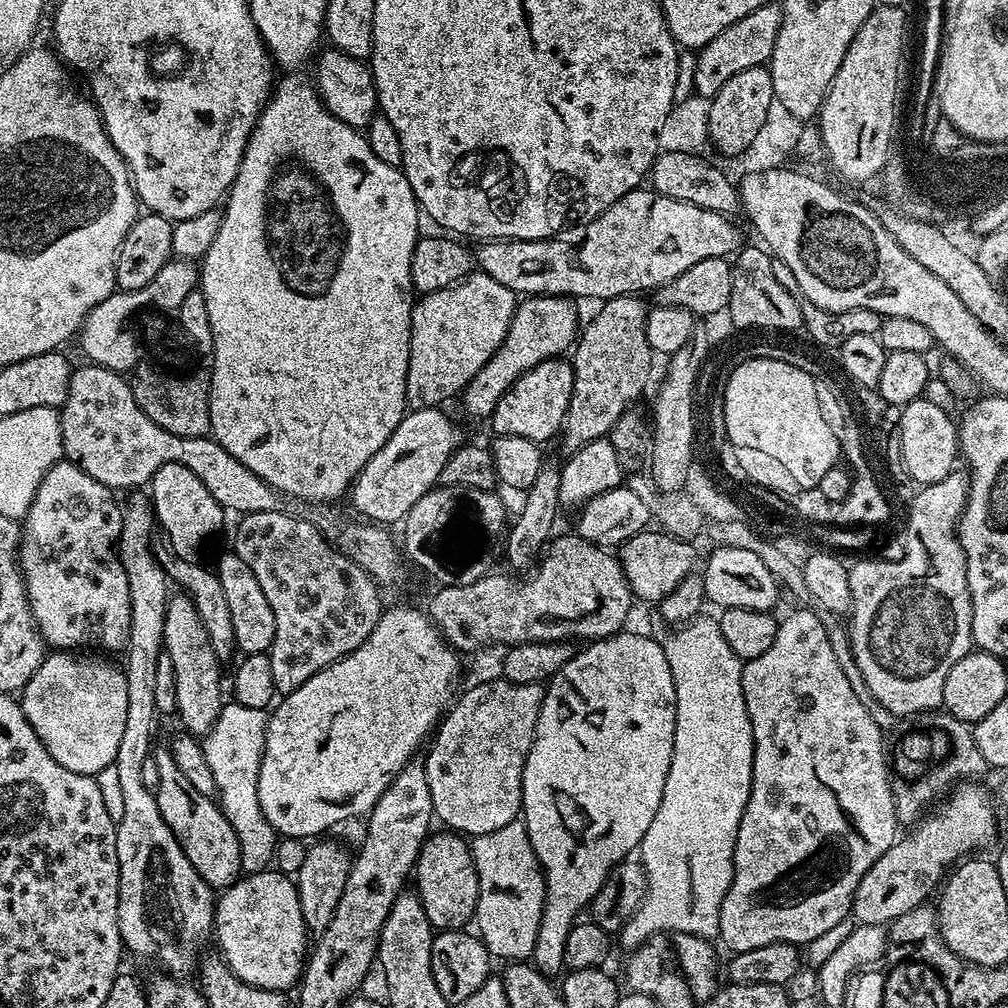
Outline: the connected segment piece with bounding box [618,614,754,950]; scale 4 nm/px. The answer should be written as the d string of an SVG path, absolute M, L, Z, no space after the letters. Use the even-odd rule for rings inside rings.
M701 614L686 624L673 627L669 632L672 633L663 637L662 643L666 662L670 662L676 695L674 754L670 762L670 774L666 774L666 786L662 790L658 814L654 814L654 822L650 822L650 830L646 830L638 849L640 865L646 870L648 893L618 933L624 950L636 948L655 932L695 932L697 936L705 938L719 937L718 918L722 910L722 898L726 898L726 890L730 890L732 881L732 855L736 849L738 826L752 789L754 730L742 690L744 664L738 654L730 650L726 638L722 638L719 623L713 617L711 620L708 614Z

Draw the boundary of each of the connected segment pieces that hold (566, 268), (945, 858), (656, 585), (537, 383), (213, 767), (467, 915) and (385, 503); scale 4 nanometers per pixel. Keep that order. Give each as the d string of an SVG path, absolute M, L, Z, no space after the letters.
M641 186L634 191L626 193L618 202L614 202L602 214L598 214L593 220L586 220L579 224L572 225L571 228L564 229L558 236L551 236L545 240L485 240L475 249L474 264L481 272L485 272L494 282L502 282L511 292L519 294L521 297L530 296L567 296L577 298L576 296L589 296L595 302L613 300L619 296L630 296L633 294L651 293L653 290L661 288L663 284L669 284L678 274L686 274L690 266L702 262L706 258L718 258L719 256L728 258L741 247L740 232L731 224L732 220L727 215L714 210L703 209L700 206L692 205L690 202L679 201L676 198L666 198L662 194L653 192L647 187Z
M980 782L959 785L944 803L939 805L941 808L936 816L925 815L909 831L913 831L909 836L901 835L890 850L886 850L886 854L874 862L874 866L866 870L852 899L851 915L856 924L888 926L893 920L902 918L902 914L925 903L928 895L937 891L953 865L969 854L979 853L976 852L979 848L988 848L995 842L998 808L993 793L991 796Z
M652 531L639 532L618 548L618 559L626 574L626 582L637 601L659 602L666 598L666 594L670 594L670 590L674 590L674 586L678 586L678 582L682 582L682 578L693 575L698 568L698 553L691 545L680 541L667 531Z
M557 358L538 362L526 374L522 374L502 394L498 406L494 406L490 417L492 432L497 436L518 434L518 438L530 438L537 442L545 442L564 427L564 415L570 406L570 394L574 390L574 374L572 362L568 358Z
M228 702L221 707L218 718L211 730L202 737L206 766L210 766L212 781L216 787L216 796L224 816L234 826L240 843L240 858L245 873L263 872L273 863L278 833L266 822L266 816L258 806L258 770L264 753L264 728L268 725L265 709L250 710L250 706L242 706L235 702Z
M451 830L433 831L416 859L414 891L426 910L426 918L436 930L460 930L476 914L480 883L469 841Z
M413 408L405 411L402 422L398 422L394 434L386 438L382 450L378 450L378 454L374 454L374 458L370 458L366 466L362 466L362 470L352 481L350 497L352 496L353 506L361 512L359 515L365 521L375 522L381 526L399 525L410 510L410 506L414 506L414 502L418 502L422 494L437 487L442 466L450 462L452 455L460 449L460 445L465 443L465 440L466 436L460 433L459 426L440 408Z

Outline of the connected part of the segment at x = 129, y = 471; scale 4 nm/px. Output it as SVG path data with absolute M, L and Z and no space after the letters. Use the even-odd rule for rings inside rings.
M91 362L81 365L73 371L68 397L59 409L63 459L90 474L94 482L102 482L102 486L113 490L140 490L162 466L177 464L194 470L206 482L206 490L229 513L279 512L285 507L286 500L281 493L258 478L254 470L246 470L218 441L208 436L182 438L170 434L170 430L162 430L158 422L150 422L138 402L134 402L131 383L121 373Z

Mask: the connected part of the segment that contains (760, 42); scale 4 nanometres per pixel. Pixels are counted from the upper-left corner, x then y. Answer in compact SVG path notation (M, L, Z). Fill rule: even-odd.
M769 2L766 6L758 6L746 18L738 18L726 30L722 30L703 48L695 53L696 65L692 68L692 84L695 95L713 97L734 78L734 74L742 74L742 70L750 70L767 65L774 54L774 42L778 42L778 30L784 17L783 7L779 3Z

